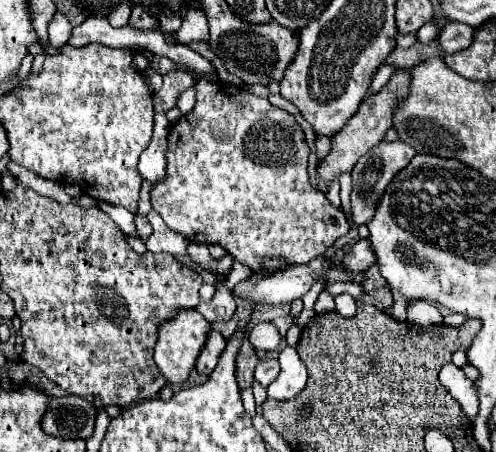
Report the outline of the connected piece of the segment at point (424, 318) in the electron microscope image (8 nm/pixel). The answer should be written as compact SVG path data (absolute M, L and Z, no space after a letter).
M412 301L410 305L406 305L406 315L408 315L408 321L416 325L442 323L442 315L428 301Z

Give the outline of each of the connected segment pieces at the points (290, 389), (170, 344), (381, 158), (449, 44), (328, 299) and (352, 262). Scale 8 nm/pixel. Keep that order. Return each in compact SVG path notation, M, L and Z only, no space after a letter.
M286 346L278 357L280 361L280 375L268 387L270 399L294 399L306 385L306 369L298 357L297 349Z
M182 309L176 313L176 317L168 319L164 325L160 325L158 341L154 347L154 363L168 381L180 383L180 381L188 379L188 373L196 365L196 357L206 341L208 331L210 331L210 323L196 309Z
M380 141L376 147L370 149L368 155L360 157L358 163L352 169L352 195L350 195L350 205L352 205L352 219L356 225L366 225L374 219L374 213L380 205L382 195L388 189L388 183L396 177L398 171L402 171L410 159L416 155L416 151L410 145L404 145L402 141Z
M448 23L442 33L438 35L436 43L442 49L444 55L448 53L456 53L460 49L466 49L472 43L472 33L474 29L470 25L464 23Z
M324 289L318 299L316 299L316 305L314 305L314 313L320 315L320 313L326 313L335 310L334 297Z
M360 239L358 243L354 243L342 257L344 265L348 265L348 269L352 269L352 273L360 273L366 271L370 265L376 263L376 255L372 251L372 245L368 239Z

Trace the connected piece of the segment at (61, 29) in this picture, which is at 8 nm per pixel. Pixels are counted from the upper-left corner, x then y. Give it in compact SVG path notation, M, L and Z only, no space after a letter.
M56 11L54 17L52 17L52 21L50 21L50 25L48 25L48 39L50 39L50 45L60 49L60 47L64 47L64 45L68 43L70 35L72 35L72 25L70 25L68 17Z

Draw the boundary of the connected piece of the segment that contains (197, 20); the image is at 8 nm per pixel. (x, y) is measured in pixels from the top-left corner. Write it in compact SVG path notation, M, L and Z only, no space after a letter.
M188 7L186 19L182 21L182 27L174 33L174 39L178 43L184 43L184 45L194 41L194 39L198 39L198 41L206 41L208 39L208 23L204 21L202 9Z

